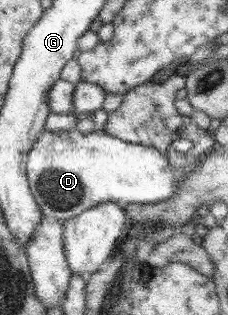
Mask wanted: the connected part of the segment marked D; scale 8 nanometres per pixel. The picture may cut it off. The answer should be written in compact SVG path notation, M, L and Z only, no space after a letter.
M77 128L57 133L43 130L28 151L26 161L29 188L35 202L39 205L42 216L61 222L75 218L83 211L107 202L121 205L147 204L171 199L174 193L179 191L180 182L175 180L174 171L166 155L155 146L127 143L104 130L83 134Z

